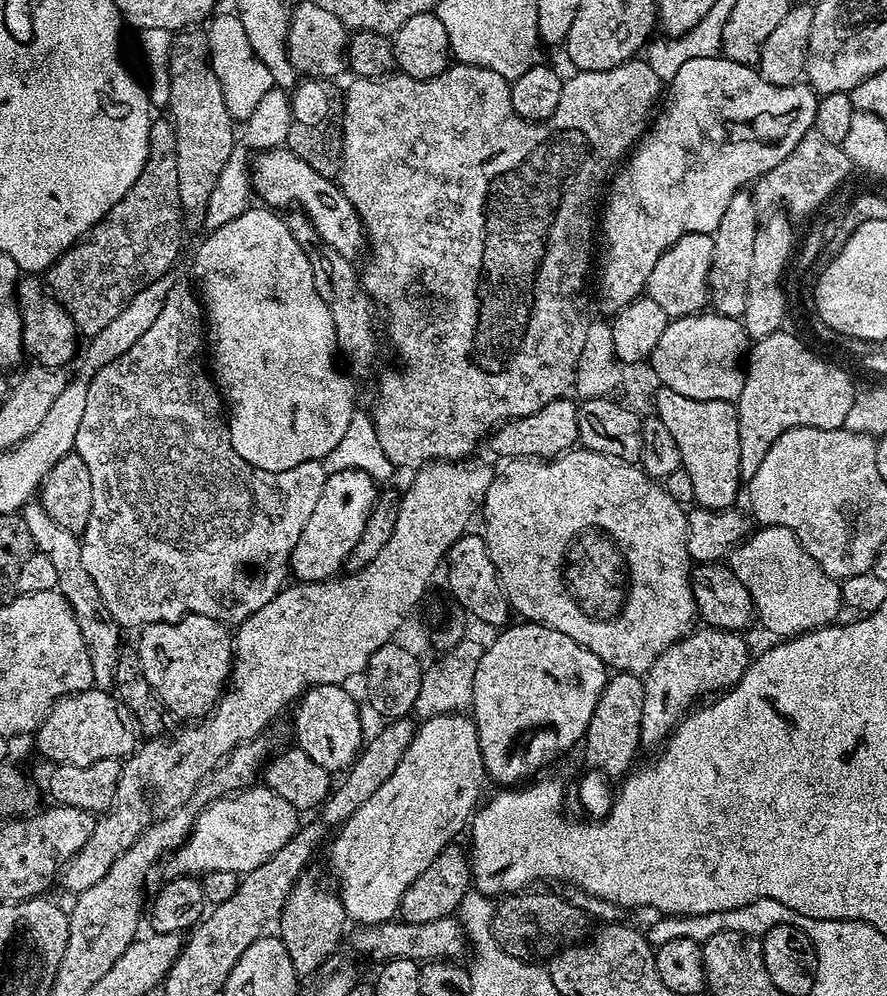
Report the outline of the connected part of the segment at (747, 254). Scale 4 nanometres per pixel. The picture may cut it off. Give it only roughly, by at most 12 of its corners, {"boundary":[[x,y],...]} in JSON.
{"boundary":[[753,193],[730,198],[711,233],[708,295],[743,317],[758,227]]}

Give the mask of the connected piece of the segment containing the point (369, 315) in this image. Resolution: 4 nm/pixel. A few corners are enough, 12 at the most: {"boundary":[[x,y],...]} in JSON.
{"boundary":[[287,217],[336,346],[364,372],[376,360],[377,305],[353,261],[326,246],[310,218]]}

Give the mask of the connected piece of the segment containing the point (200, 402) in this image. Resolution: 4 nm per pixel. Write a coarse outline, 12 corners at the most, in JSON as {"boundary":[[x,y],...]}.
{"boundary":[[181,282],[94,375],[82,562],[124,630],[238,626],[328,477],[230,442]]}

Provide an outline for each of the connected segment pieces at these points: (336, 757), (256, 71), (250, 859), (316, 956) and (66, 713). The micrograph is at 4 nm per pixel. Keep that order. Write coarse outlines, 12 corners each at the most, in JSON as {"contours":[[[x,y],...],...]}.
{"contours":[[[314,684],[294,704],[295,743],[333,774],[366,743],[343,684]],[[235,14],[206,24],[208,61],[233,121],[273,88]],[[267,786],[220,796],[169,877],[255,870],[300,829]],[[318,877],[298,878],[278,921],[297,977],[345,943],[344,904]],[[111,691],[64,696],[34,733],[53,765],[86,767],[138,747]]]}

